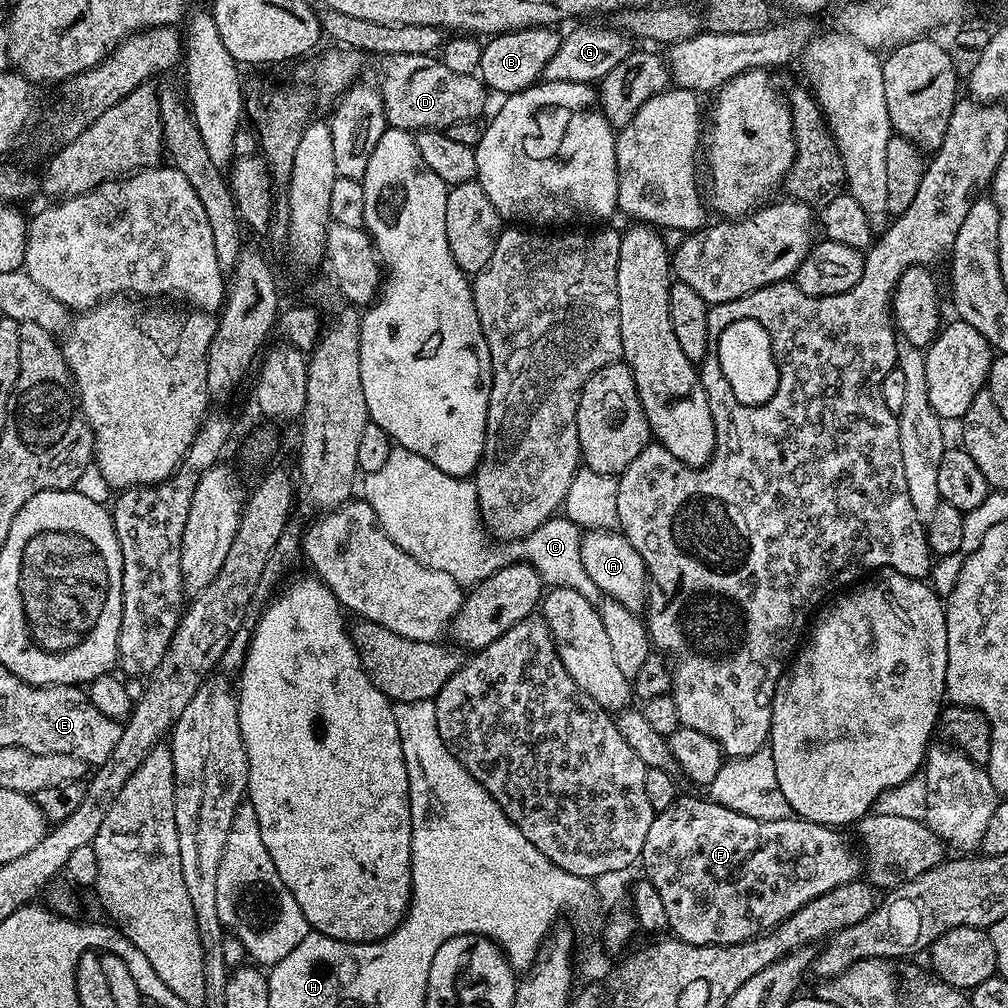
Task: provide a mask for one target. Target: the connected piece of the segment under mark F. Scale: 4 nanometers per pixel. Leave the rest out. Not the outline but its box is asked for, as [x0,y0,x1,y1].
[640,795,866,946]

